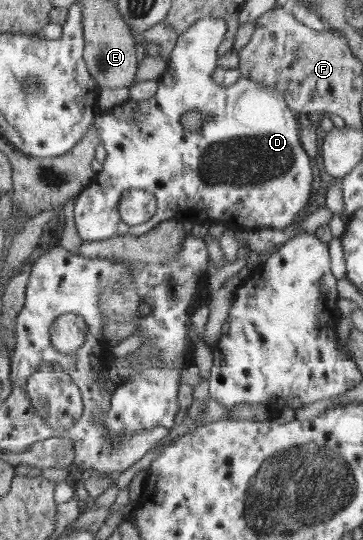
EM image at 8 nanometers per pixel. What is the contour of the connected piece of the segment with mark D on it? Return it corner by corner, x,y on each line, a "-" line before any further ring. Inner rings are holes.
206,18
201,19
200,22
196,22
187,31
179,35
177,45
168,58
168,75
160,78
157,93
152,99
140,102
128,100
112,109
101,109
101,111
104,110
104,113
101,111
98,112
92,127
96,127
99,130
107,158
102,165
101,171
94,177
94,182
79,194
74,205
73,221
82,240
94,242
94,240
106,240
126,234
140,236
150,232
150,230
157,227
164,220
170,220
171,218
185,218
190,223
214,222
215,220
219,220
226,228
229,227
236,232
244,229
252,231
258,228
286,228
298,222
298,216
304,212
304,208
310,202
316,167
310,156
306,154
306,150
302,148
297,113
295,110
292,110
287,98
278,89
266,86
264,83
257,83
251,78
242,77
241,80
237,80
233,85
229,86
224,86
224,82
214,82
212,74
214,74
214,70
220,70
220,44
222,44
226,32
228,32
228,24
220,18
-
190,110
197,110
204,116
199,130
188,131
188,126
182,126
182,122
180,122
182,116
186,112
190,112
-
132,189
144,189
153,192
157,196
157,213
148,222
141,225
118,224
118,205
123,200
123,193

